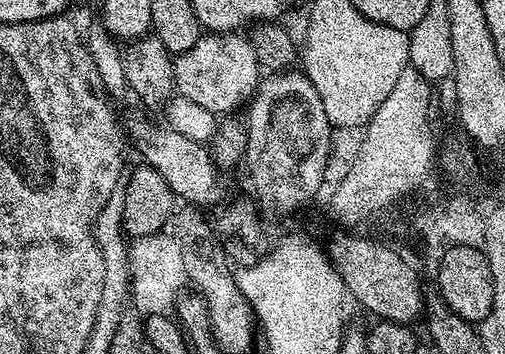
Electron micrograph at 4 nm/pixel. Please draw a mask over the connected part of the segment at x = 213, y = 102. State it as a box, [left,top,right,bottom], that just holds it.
[174,32,260,115]

